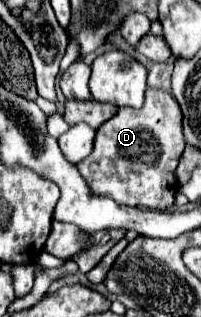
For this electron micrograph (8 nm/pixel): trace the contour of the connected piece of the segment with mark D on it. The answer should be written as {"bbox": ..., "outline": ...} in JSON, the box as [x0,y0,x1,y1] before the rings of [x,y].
{"bbox":[77,88,185,210],"outline":[[[147,88],[143,108],[139,108],[139,110],[119,108],[113,118],[109,118],[103,126],[99,126],[93,152],[83,162],[79,162],[77,168],[79,168],[81,176],[87,180],[87,184],[91,186],[93,194],[111,196],[111,198],[115,198],[115,202],[125,204],[125,206],[169,210],[173,206],[173,200],[175,200],[175,194],[179,188],[175,168],[177,168],[179,158],[185,148],[181,122],[183,122],[183,114],[181,114],[179,104],[175,102],[173,94],[163,88]]]}

